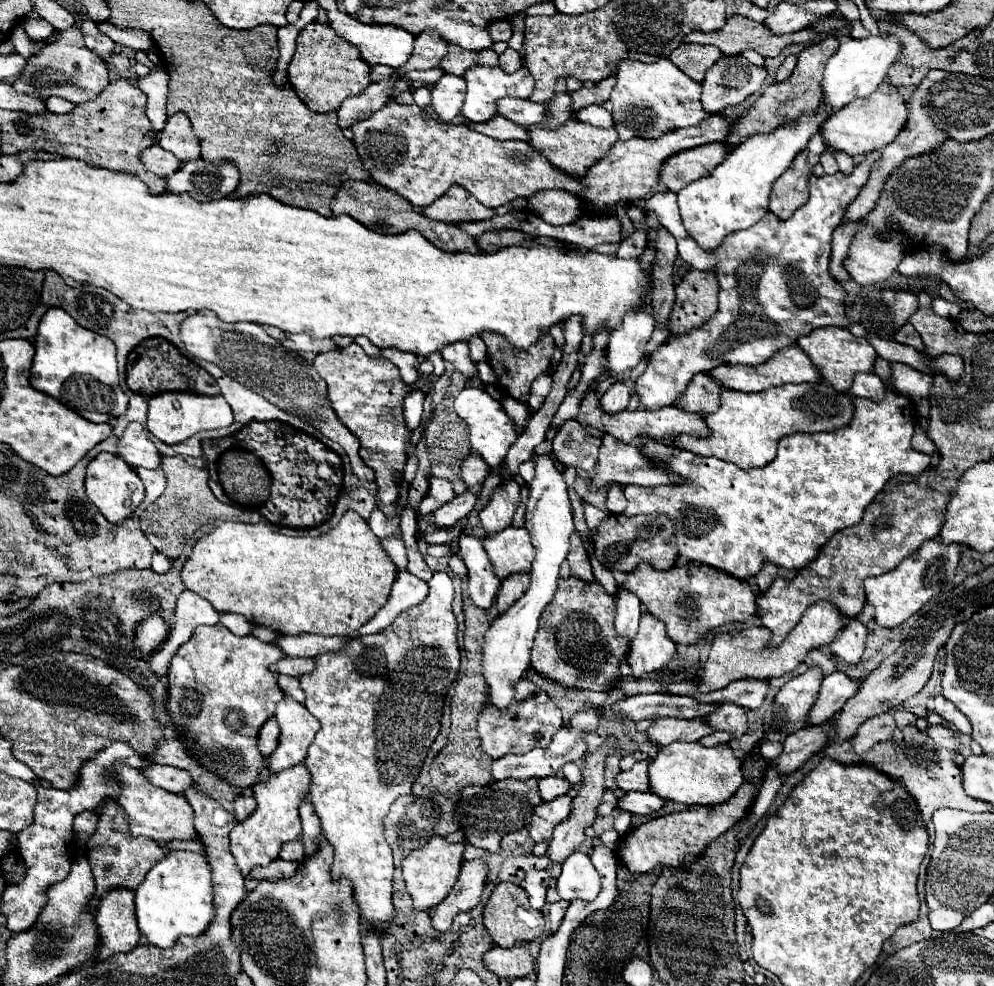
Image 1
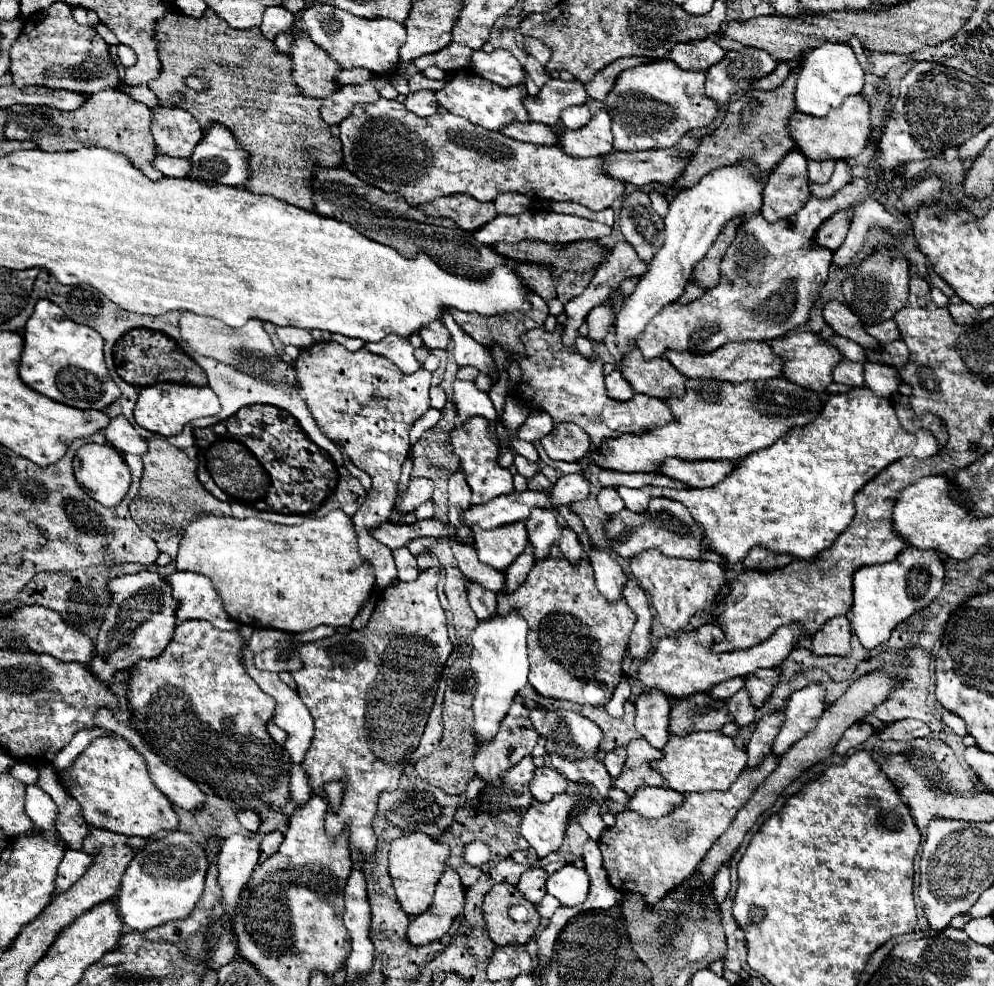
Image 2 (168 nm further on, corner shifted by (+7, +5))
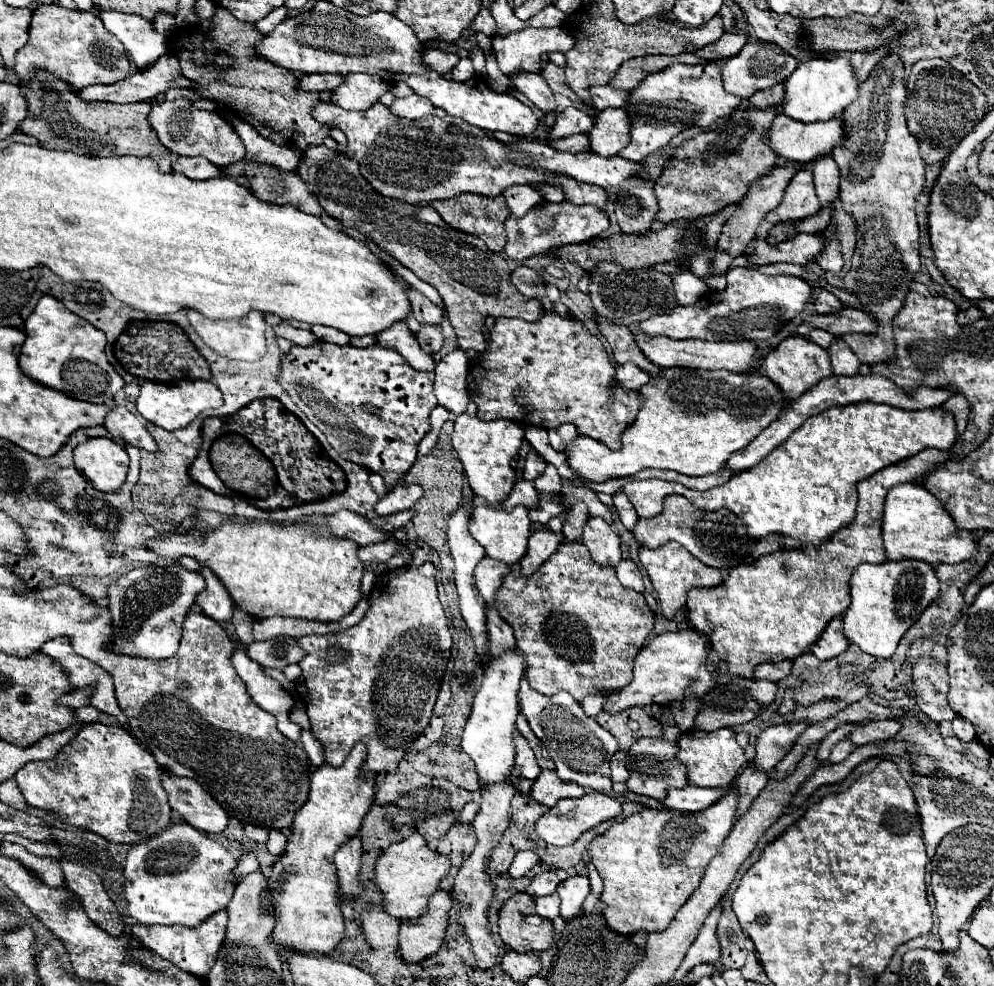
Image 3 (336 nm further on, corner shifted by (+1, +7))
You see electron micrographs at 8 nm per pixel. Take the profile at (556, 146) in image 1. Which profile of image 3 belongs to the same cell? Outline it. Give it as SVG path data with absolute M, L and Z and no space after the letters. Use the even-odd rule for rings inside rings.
M603 109L589 131L591 151L601 157L615 157L631 143L631 121L625 109Z

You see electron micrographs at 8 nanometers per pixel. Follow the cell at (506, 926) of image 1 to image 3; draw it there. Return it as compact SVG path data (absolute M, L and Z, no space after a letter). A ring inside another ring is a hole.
M515 893L499 911L501 941L519 953L545 951L553 945L553 923L535 913L535 899L529 893Z

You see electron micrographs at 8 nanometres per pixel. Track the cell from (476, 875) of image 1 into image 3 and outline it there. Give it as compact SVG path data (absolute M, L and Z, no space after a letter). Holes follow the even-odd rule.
M437 891L429 897L427 911L421 917L401 923L397 953L405 963L419 963L439 951L451 907L451 893Z

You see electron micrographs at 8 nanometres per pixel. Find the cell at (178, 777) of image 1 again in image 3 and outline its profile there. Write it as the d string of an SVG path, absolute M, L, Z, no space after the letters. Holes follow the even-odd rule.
M163 773L163 789L169 795L169 805L189 825L205 833L223 833L227 827L225 809L199 785L195 779L179 779Z

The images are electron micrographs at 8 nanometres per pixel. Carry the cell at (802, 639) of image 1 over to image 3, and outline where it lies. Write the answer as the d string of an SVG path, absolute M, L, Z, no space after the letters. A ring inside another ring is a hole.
M677 631L677 633L663 633L657 635L653 641L649 641L645 647L639 649L633 661L633 677L627 687L619 691L609 691L607 701L603 705L605 713L621 713L629 707L647 707L647 705L663 705L671 699L681 699L683 689L689 687L695 695L705 695L709 689L713 689L717 683L715 679L727 671L723 663L719 665L719 671L709 673L707 671L707 655L709 655L709 639L697 631Z

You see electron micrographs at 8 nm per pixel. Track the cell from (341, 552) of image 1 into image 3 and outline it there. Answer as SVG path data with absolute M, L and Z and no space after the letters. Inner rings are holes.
M259 525L259 527L247 527L247 531L239 531L239 527L219 527L215 535L207 535L207 539L195 539L195 543L183 543L183 535L171 535L171 537L159 537L145 543L145 547L153 553L157 553L161 559L177 561L183 555L195 557L205 567L209 567L229 589L235 605L243 609L245 613L253 615L255 619L265 617L299 617L299 619L311 619L311 621L339 621L347 613L353 611L353 607L359 603L361 597L361 577L363 577L363 563L357 559L357 543L351 543L347 539L319 539L317 535L311 535L311 531L299 531L299 527L287 525L287 527L271 527L271 525Z

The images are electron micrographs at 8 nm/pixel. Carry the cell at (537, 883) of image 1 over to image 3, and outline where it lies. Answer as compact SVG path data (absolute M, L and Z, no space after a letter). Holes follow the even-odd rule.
M551 869L551 871L539 873L531 879L529 893L533 893L533 895L551 895L551 893L555 893L557 885L563 883L567 877L569 877L569 873L563 871L563 869Z

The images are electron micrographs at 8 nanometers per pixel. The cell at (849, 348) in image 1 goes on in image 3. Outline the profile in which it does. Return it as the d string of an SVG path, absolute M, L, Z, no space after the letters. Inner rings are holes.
M787 337L781 341L765 359L763 359L763 373L781 389L783 397L797 399L799 393L811 389L815 383L819 383L823 377L831 377L831 363L825 349L821 349L817 343L811 343L803 337Z

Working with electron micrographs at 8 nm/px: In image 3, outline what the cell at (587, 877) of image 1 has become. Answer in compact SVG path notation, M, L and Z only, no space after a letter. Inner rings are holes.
M575 875L569 877L563 885L559 885L557 893L561 897L561 917L563 921L571 921L583 915L583 903L591 893L591 885L587 877Z

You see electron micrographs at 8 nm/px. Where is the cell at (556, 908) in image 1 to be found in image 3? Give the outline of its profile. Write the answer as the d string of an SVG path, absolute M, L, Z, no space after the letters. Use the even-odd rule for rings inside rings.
M551 893L545 897L535 897L535 911L545 919L559 917L559 895Z

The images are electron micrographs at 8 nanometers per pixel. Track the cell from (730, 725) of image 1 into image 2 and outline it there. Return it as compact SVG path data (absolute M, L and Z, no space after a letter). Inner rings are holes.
M743 689L727 701L727 709L733 715L733 721L737 727L747 727L755 721L755 707L751 705L747 691Z

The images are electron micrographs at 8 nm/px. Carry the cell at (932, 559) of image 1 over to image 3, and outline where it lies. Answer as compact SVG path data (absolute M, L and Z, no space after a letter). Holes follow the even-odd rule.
M907 559L907 561L899 561L899 563L885 561L879 565L863 563L853 571L849 587L851 587L851 605L843 615L843 625L845 625L843 635L847 637L849 643L857 645L861 651L865 651L873 657L879 657L879 659L889 659L895 653L897 643L903 637L903 633L919 619L919 615L927 609L927 605L937 597L939 579L935 577L935 569L931 565L927 565L923 561Z

